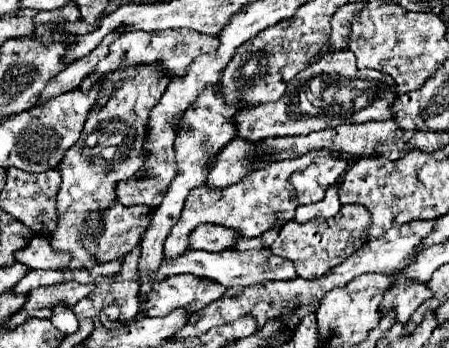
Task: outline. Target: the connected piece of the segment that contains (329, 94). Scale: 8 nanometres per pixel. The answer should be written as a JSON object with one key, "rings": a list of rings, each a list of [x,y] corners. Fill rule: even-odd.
{"rings":[[[349,50],[341,52],[327,52],[307,70],[299,72],[291,84],[287,84],[285,94],[277,102],[259,104],[255,108],[245,108],[231,120],[237,128],[237,136],[243,140],[263,140],[267,136],[305,136],[309,132],[327,130],[337,124],[363,124],[369,120],[389,120],[391,118],[391,104],[395,102],[395,82],[391,76],[379,70],[359,70],[355,66],[355,54]],[[333,64],[333,66],[331,66]],[[361,78],[369,80],[365,90],[357,90],[351,80]],[[377,86],[377,96],[375,88]],[[365,96],[363,108],[355,110],[355,98]],[[375,96],[375,100],[371,100]]]}

